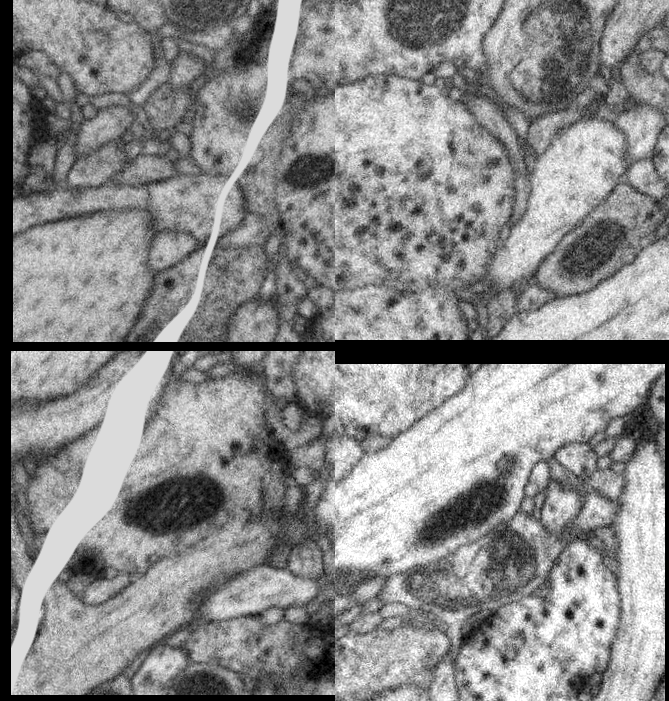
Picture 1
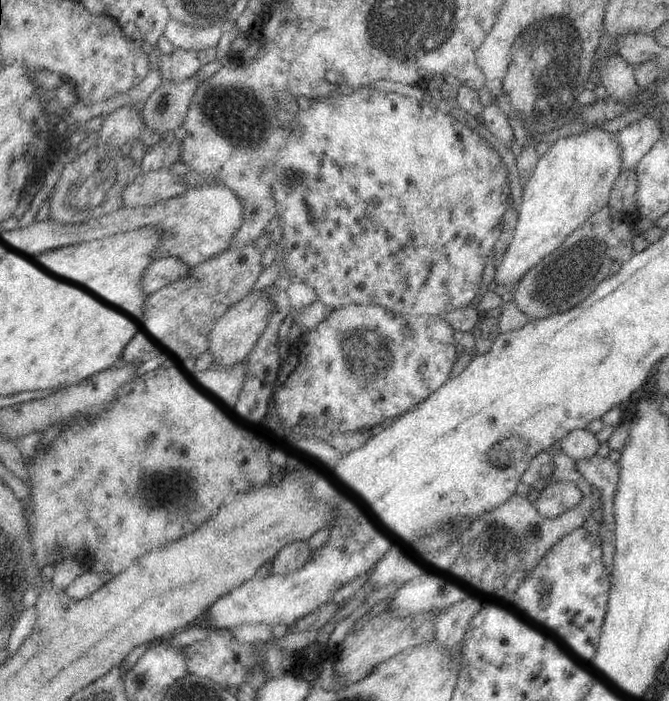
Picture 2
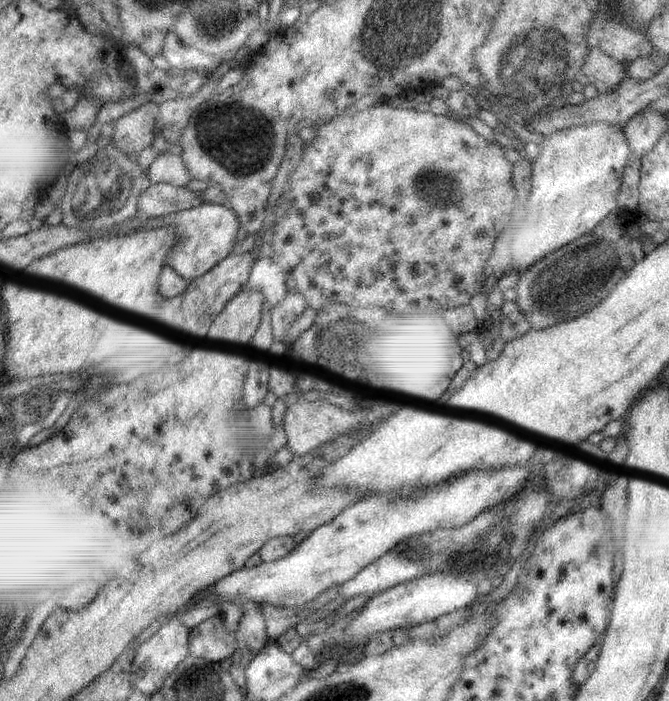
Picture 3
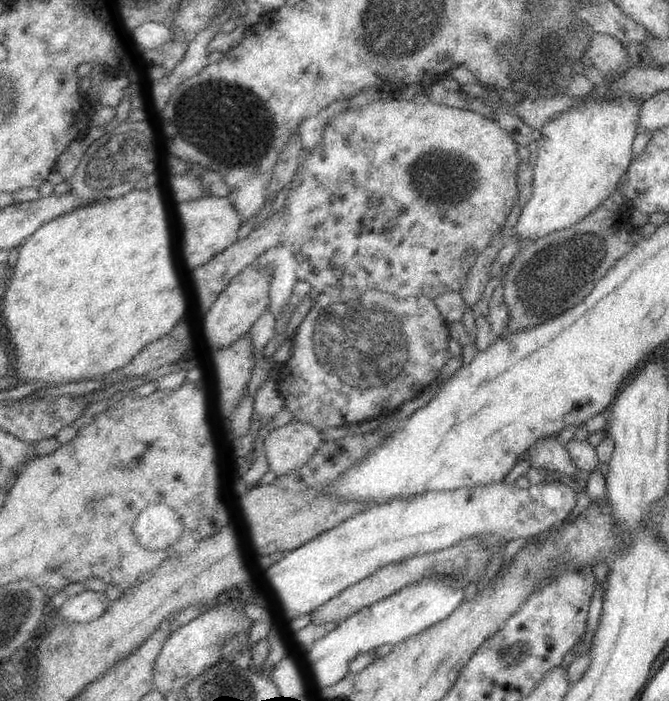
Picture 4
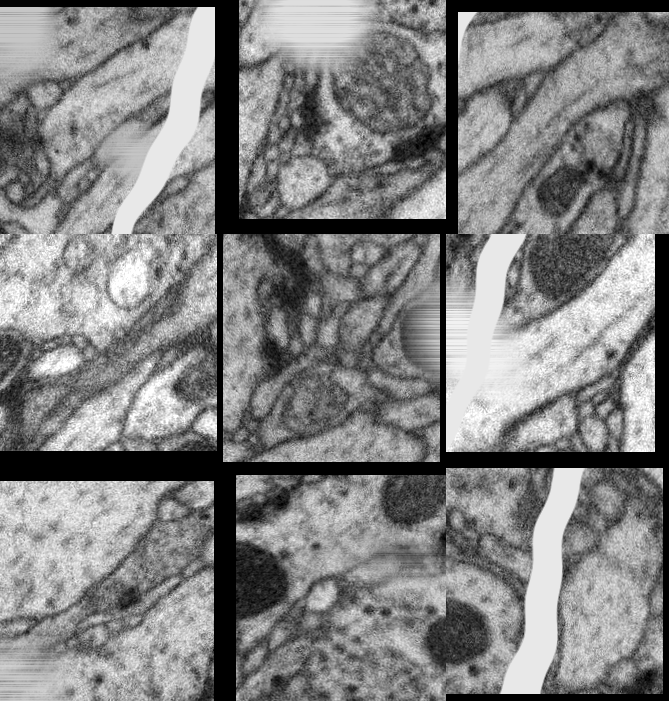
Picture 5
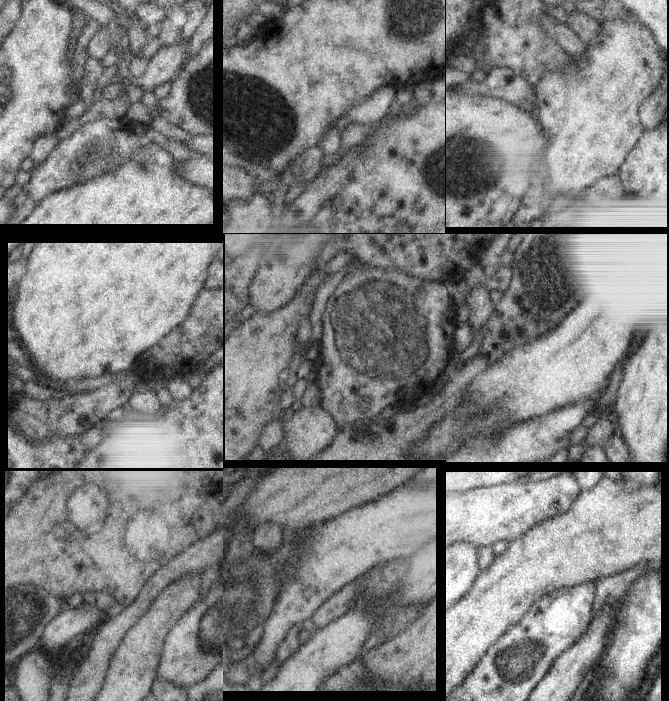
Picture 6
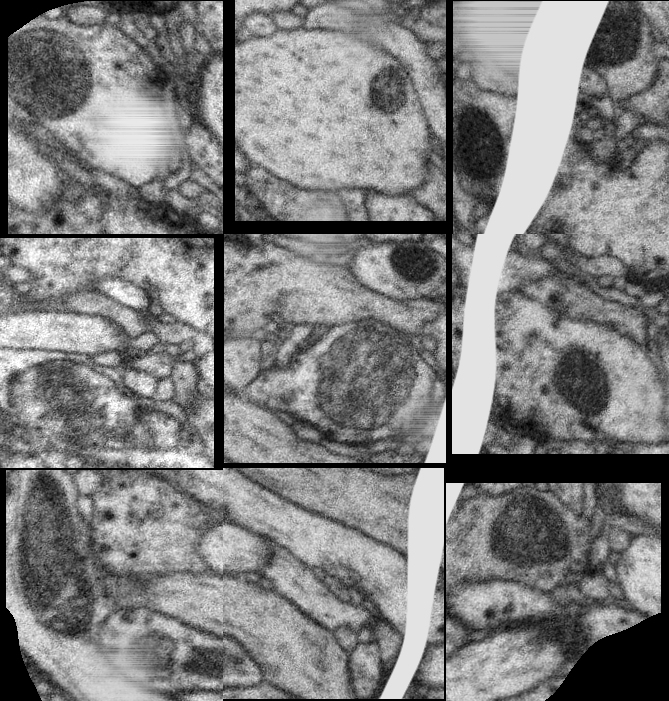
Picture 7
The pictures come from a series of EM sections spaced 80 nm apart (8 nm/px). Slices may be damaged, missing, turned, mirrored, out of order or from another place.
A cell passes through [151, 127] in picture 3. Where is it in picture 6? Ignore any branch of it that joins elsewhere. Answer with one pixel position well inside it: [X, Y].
[166, 62]

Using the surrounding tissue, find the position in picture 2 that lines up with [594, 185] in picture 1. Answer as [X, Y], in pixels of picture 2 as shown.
[577, 204]

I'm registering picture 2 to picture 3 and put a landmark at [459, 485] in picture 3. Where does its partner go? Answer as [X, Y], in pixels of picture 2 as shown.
[433, 519]

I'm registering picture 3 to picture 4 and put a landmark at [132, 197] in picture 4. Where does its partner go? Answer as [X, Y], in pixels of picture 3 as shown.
[111, 228]

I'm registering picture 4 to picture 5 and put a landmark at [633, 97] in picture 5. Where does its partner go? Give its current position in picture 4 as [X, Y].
[601, 573]

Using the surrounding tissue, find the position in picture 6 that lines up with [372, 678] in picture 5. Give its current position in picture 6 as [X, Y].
[373, 216]

